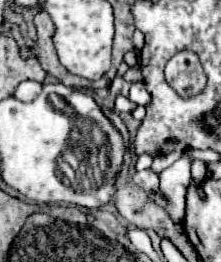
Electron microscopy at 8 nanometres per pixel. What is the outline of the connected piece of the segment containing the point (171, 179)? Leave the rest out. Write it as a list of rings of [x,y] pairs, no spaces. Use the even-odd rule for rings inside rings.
[[[184,152],[172,166],[162,170],[160,190],[168,198],[168,202],[152,192],[152,198],[172,216],[176,224],[180,224],[184,218],[184,198],[186,198],[186,188],[190,184],[190,164],[192,164],[190,156],[188,152]]]

